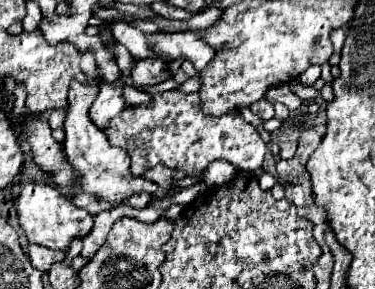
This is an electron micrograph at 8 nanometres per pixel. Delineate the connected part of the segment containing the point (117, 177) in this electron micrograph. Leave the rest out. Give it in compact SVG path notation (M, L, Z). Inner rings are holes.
M86 76L86 82L70 82L70 110L66 110L66 120L64 120L64 130L66 130L66 140L64 140L64 152L80 174L80 188L82 192L92 192L104 202L120 202L132 194L140 192L154 192L158 186L150 180L144 178L134 178L130 174L130 158L122 148L110 146L106 134L90 122L90 106L100 90L102 76Z

